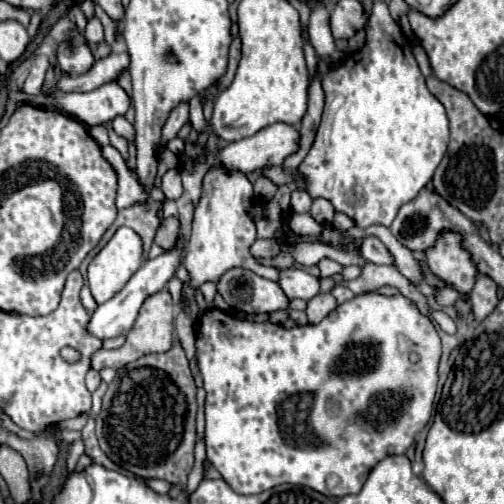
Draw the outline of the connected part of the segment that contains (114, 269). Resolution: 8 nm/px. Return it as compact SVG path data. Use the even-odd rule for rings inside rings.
M126 226L118 228L116 234L110 238L110 242L92 258L90 266L88 266L88 286L90 292L94 296L94 300L98 304L110 300L116 292L120 292L126 282L130 280L130 276L140 268L142 262L142 240L138 238L138 234Z

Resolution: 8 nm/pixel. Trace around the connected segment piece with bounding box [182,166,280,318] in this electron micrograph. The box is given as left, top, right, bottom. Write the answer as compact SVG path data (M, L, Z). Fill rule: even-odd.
M214 166L206 178L204 178L204 190L202 196L194 208L194 220L192 220L192 236L186 248L184 266L190 270L190 282L184 284L184 300L190 302L190 316L200 318L204 312L198 308L194 294L200 290L204 282L218 282L220 276L236 266L248 268L258 276L264 276L268 280L279 278L279 269L271 266L262 266L256 262L256 258L250 254L250 246L256 240L256 224L250 214L254 204L252 184L244 174L228 174L220 166Z

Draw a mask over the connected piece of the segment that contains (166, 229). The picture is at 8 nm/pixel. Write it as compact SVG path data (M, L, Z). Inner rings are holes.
M164 218L156 236L154 236L154 242L158 246L162 246L164 250L170 250L174 244L176 244L176 238L180 234L180 222L178 218Z

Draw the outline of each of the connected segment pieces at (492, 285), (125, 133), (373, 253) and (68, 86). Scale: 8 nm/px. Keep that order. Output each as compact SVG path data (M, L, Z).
M478 276L476 284L470 292L470 304L472 304L472 314L476 322L482 322L494 308L498 302L496 296L496 282L492 282L492 278L488 276Z
M118 116L118 118L112 122L112 128L114 128L116 134L120 134L122 138L126 138L128 142L134 142L136 130L134 130L134 126L132 126L124 116Z
M368 236L368 238L364 238L360 252L362 252L362 256L364 256L368 262L394 266L394 256L388 252L388 248L386 248L376 236Z
M112 52L106 58L96 60L86 74L80 74L80 76L62 74L58 78L58 88L64 92L90 92L102 84L116 82L120 74L128 68L128 64L130 64L128 52L120 52L120 54Z

